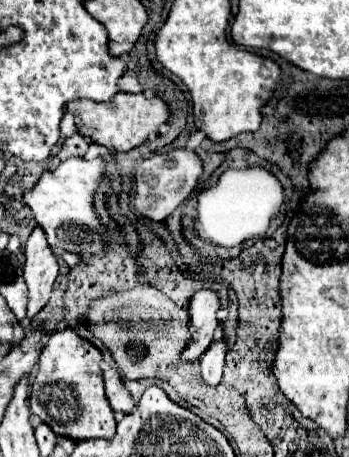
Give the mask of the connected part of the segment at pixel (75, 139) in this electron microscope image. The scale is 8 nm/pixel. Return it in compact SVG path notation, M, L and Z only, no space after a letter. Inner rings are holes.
M75 132L73 136L65 138L61 152L47 164L47 168L49 168L49 170L55 170L63 160L73 158L73 156L83 156L83 154L87 152L87 148L89 148L89 138L85 138L85 136L81 136L79 132Z

